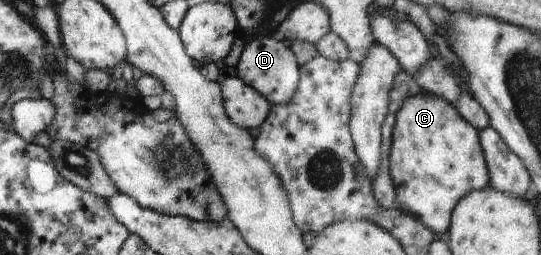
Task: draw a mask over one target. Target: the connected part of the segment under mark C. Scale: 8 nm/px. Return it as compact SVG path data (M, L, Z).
M428 93L408 96L396 112L390 146L390 175L396 186L396 200L404 213L419 219L435 236L448 232L453 209L460 198L489 185L490 176L478 131L461 117L454 105Z

